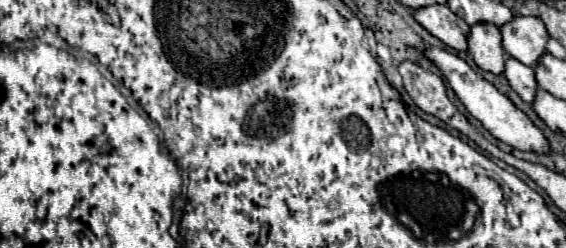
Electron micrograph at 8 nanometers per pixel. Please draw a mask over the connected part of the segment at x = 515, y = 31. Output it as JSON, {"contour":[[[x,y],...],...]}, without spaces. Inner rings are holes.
{"contour":[[[516,16],[500,30],[504,50],[522,64],[534,68],[534,60],[546,52],[546,42],[550,38],[544,22],[536,16]]]}

